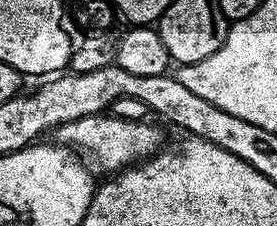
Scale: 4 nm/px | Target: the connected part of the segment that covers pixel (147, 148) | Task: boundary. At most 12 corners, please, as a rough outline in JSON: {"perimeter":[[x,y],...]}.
{"perimeter":[[112,113],[55,128],[60,146],[98,172],[156,155],[160,129]]}

